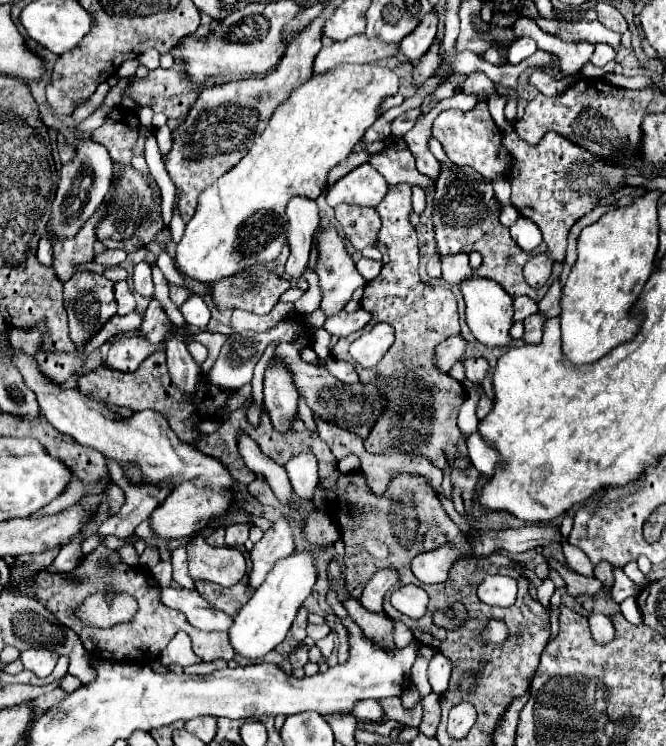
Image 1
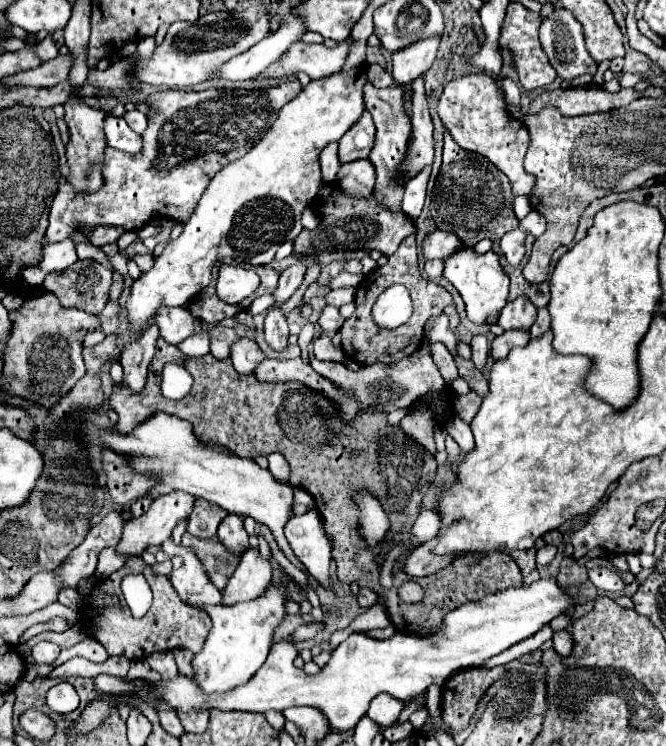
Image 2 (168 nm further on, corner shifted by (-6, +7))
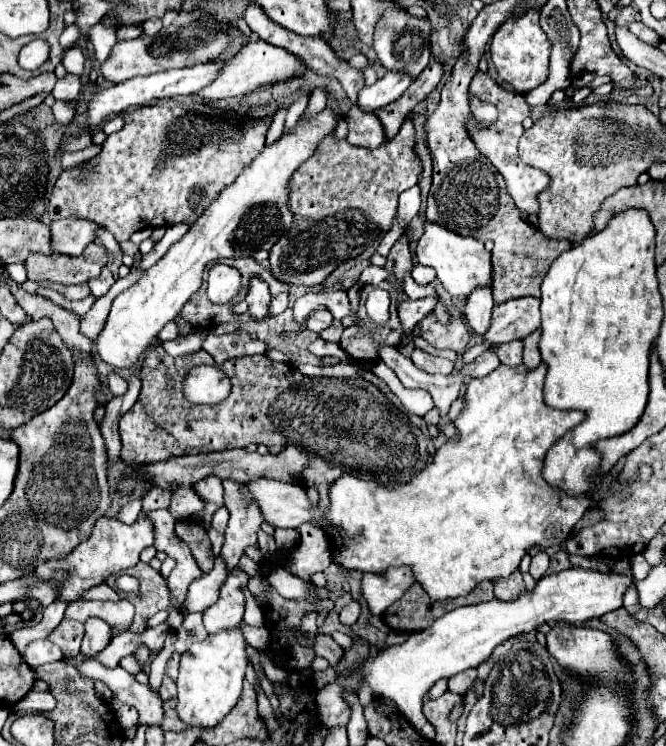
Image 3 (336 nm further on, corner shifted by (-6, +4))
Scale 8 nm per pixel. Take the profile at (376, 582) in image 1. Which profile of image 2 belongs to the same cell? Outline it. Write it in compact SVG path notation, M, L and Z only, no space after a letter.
M367 587L359 589L359 605L361 605L363 609L373 607L375 603L379 603L379 595L377 595L375 591L371 591L371 589L367 589Z

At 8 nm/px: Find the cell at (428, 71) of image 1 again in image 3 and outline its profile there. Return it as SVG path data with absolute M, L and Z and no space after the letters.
M405 120L397 136L389 142L369 150L361 146L351 146L345 138L337 140L335 134L327 134L307 162L303 162L289 180L289 210L293 212L293 224L287 234L283 234L269 250L271 274L285 284L319 286L325 278L345 260L359 256L371 242L379 240L393 226L397 212L397 198L403 190L417 184L421 166L413 152L415 128L411 120Z

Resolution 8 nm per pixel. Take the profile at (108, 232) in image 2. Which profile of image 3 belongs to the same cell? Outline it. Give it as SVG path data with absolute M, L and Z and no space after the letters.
M67 218L67 220L55 220L51 222L49 230L51 230L51 248L55 252L63 252L63 254L71 254L77 256L85 250L85 246L89 242L95 240L95 228L99 228L97 224L89 222L89 220L77 220L77 218Z

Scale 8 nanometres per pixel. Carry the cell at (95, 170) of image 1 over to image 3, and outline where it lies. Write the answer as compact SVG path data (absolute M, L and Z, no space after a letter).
M67 74L67 78L57 80L57 84L53 86L51 94L53 94L53 98L71 102L75 106L77 100L79 100L79 94L81 94L81 78Z

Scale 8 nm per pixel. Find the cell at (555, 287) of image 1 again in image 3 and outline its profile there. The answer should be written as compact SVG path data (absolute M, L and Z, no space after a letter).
M539 330L529 334L525 338L525 350L523 350L523 364L529 368L529 370L535 370L539 364L541 364L541 356L539 356L539 350L537 350L537 338L539 338Z

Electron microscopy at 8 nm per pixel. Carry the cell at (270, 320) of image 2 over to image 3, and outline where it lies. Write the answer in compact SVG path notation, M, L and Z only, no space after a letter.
M253 276L249 280L249 290L247 290L247 304L249 304L249 314L255 316L257 320L265 320L267 312L269 312L269 302L271 302L271 294L267 284L259 278Z

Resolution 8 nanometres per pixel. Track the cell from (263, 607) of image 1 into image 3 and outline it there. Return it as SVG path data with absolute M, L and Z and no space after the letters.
M239 626L233 630L225 630L225 634L213 634L207 636L201 642L195 642L189 646L185 654L181 654L181 664L179 664L179 676L177 676L177 716L187 724L189 728L213 728L217 726L237 704L237 698L243 688L243 676L249 660L245 656L245 640L241 636Z

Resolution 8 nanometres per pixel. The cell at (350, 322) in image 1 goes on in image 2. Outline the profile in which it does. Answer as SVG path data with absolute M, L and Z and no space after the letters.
M327 305L327 307L321 311L319 325L321 325L321 329L323 329L325 333L337 333L343 323L345 323L345 319L341 317L341 313L339 313L337 307L329 307L329 305Z

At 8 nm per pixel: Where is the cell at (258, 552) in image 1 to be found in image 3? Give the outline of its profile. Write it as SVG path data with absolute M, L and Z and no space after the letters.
M237 568L229 574L219 592L219 600L203 612L203 626L207 634L217 634L239 626L245 612L245 596L241 588L247 586L247 580L249 576Z

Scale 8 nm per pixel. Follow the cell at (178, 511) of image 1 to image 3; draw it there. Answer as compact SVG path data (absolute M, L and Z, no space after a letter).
M101 516L95 526L91 536L81 542L79 546L75 546L65 558L57 558L57 560L47 560L47 562L39 562L29 574L25 574L25 582L35 584L35 582L49 582L53 580L57 570L65 570L69 572L69 578L59 586L57 590L57 600L61 602L73 602L79 600L83 596L85 590L103 584L111 574L117 574L125 568L131 568L139 562L139 554L143 548L153 544L153 524L145 518L139 518L135 524L123 524L119 520L111 520L107 516Z

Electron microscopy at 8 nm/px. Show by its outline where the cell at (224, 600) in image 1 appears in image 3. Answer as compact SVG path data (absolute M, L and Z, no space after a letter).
M181 520L175 522L175 532L177 536L189 546L197 566L203 572L209 572L213 568L213 552L211 552L211 542L207 538L207 532L201 524L193 522L193 520Z

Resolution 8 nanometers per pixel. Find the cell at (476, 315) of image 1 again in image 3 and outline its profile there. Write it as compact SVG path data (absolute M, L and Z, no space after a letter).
M425 222L423 234L417 240L415 260L421 266L431 266L451 296L465 298L473 286L491 286L491 254L483 248L483 244L473 238L463 238L457 232L453 234L453 230L447 230L435 222Z

